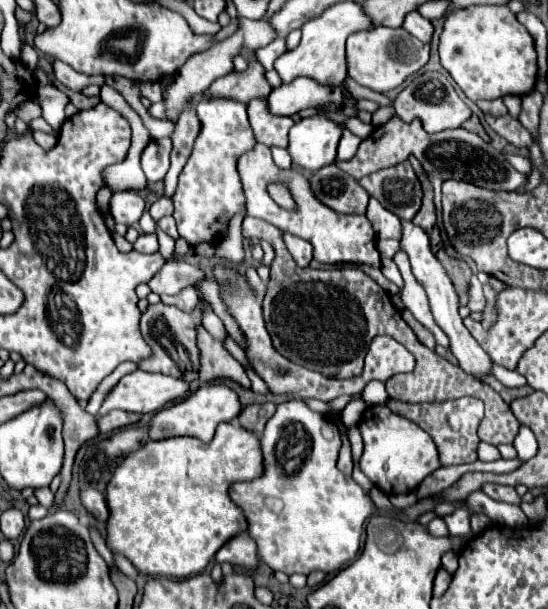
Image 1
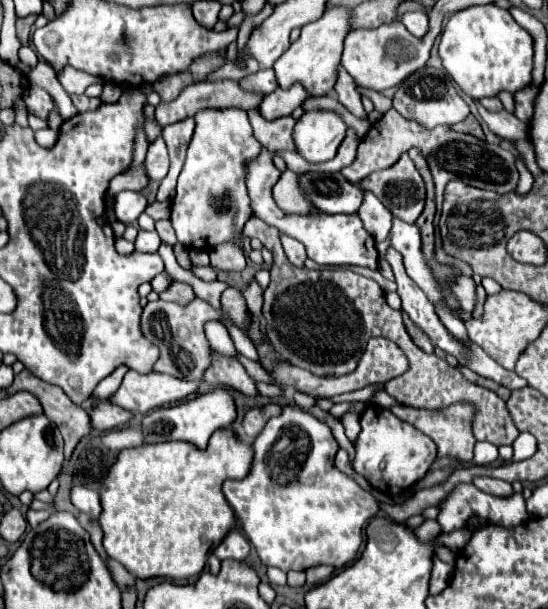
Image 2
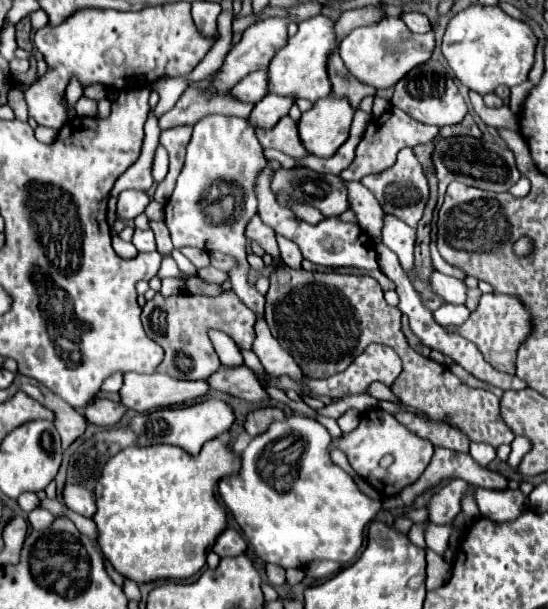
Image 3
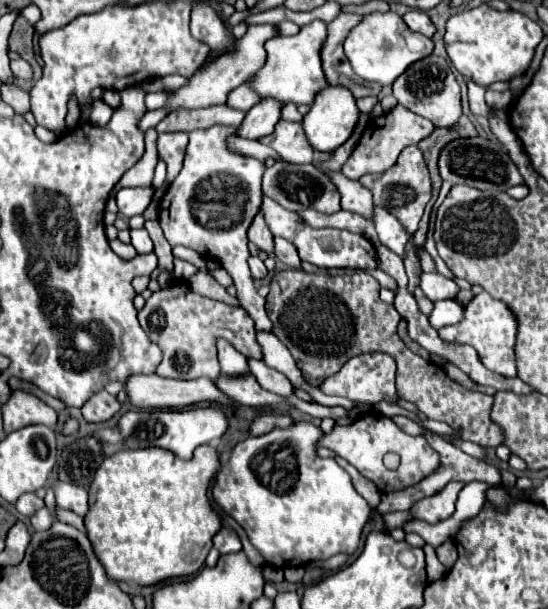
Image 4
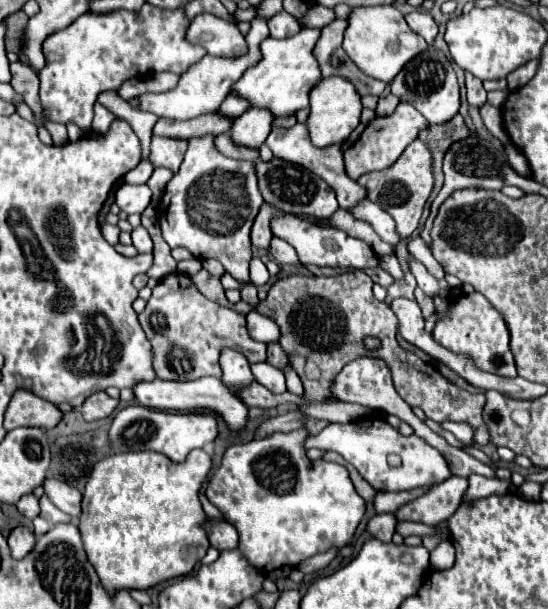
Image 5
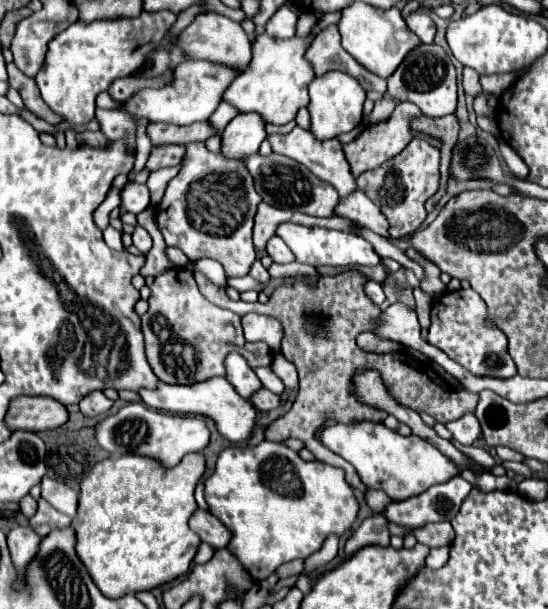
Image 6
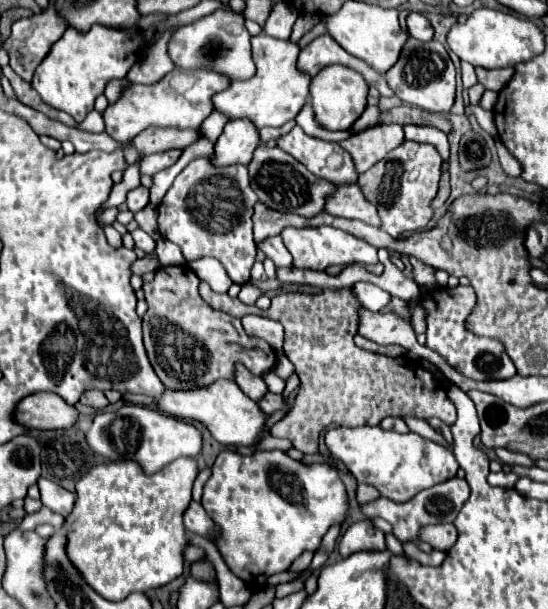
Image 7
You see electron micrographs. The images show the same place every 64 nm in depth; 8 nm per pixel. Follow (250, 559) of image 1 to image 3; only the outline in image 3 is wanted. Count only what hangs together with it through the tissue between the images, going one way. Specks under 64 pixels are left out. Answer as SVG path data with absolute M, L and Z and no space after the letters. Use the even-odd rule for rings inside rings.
M226 528L218 538L216 538L216 544L212 548L218 556L238 556L238 554L244 554L246 552L246 542L244 538L240 536L238 530L234 528Z

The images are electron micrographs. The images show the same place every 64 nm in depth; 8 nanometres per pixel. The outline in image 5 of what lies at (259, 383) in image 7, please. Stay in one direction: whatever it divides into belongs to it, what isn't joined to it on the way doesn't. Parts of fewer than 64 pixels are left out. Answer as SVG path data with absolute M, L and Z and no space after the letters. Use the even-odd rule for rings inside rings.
M226 348L220 356L220 366L222 366L222 372L224 372L222 382L228 384L228 388L242 390L256 380L252 370L250 370L250 364L248 364L248 360L244 358L242 352Z

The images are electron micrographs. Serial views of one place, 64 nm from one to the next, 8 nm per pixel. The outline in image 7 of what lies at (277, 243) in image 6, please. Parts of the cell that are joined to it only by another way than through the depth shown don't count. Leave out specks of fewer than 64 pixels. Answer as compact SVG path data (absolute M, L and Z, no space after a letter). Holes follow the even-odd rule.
M280 236L258 242L258 250L262 250L270 260L274 260L276 266L292 266L292 254L286 250Z

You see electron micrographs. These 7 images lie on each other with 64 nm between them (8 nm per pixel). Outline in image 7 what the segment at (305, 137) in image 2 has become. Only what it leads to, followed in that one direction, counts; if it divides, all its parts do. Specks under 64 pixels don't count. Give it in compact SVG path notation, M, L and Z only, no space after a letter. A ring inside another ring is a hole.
M330 64L328 68L322 68L310 84L310 96L312 96L312 108L316 112L316 120L328 128L328 130L348 130L354 120L366 110L366 98L368 98L368 84L362 74L348 66Z

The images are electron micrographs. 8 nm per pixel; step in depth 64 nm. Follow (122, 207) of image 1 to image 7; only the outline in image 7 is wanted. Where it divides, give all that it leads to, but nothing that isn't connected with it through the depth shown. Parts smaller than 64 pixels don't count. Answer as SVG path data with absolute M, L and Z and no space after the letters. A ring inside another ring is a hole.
M138 186L138 188L130 190L130 192L128 192L128 200L126 200L128 210L132 210L132 212L142 210L142 208L148 204L148 200L150 200L148 196L150 196L150 190L144 188L144 186Z

